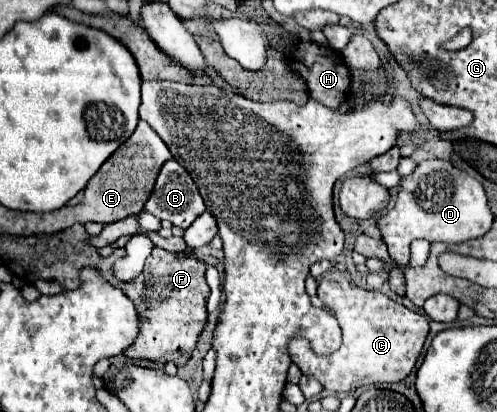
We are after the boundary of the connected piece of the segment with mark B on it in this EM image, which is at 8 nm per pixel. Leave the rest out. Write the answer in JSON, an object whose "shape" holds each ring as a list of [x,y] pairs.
{"shape":[[[169,160],[159,172],[145,210],[159,220],[169,220],[173,226],[187,230],[189,224],[205,212],[205,202],[185,168]]]}

